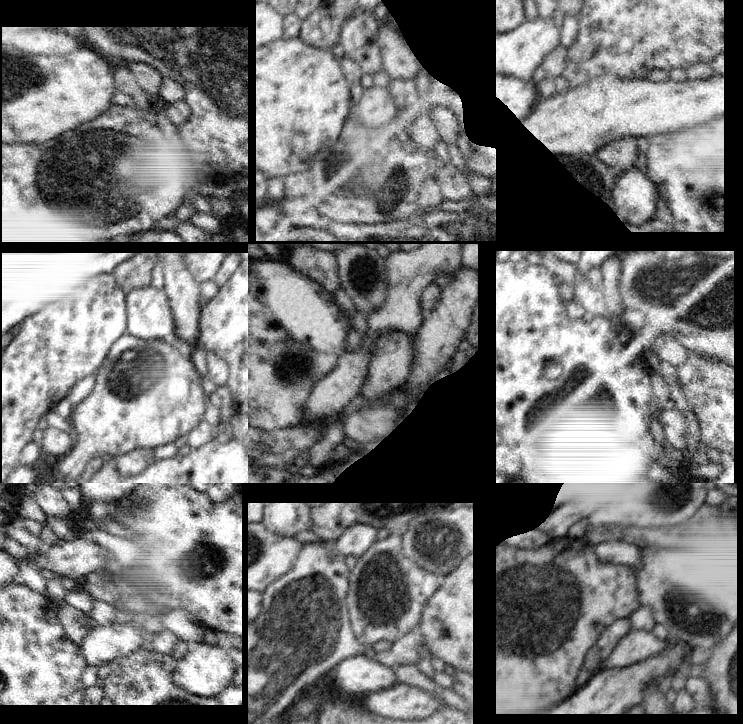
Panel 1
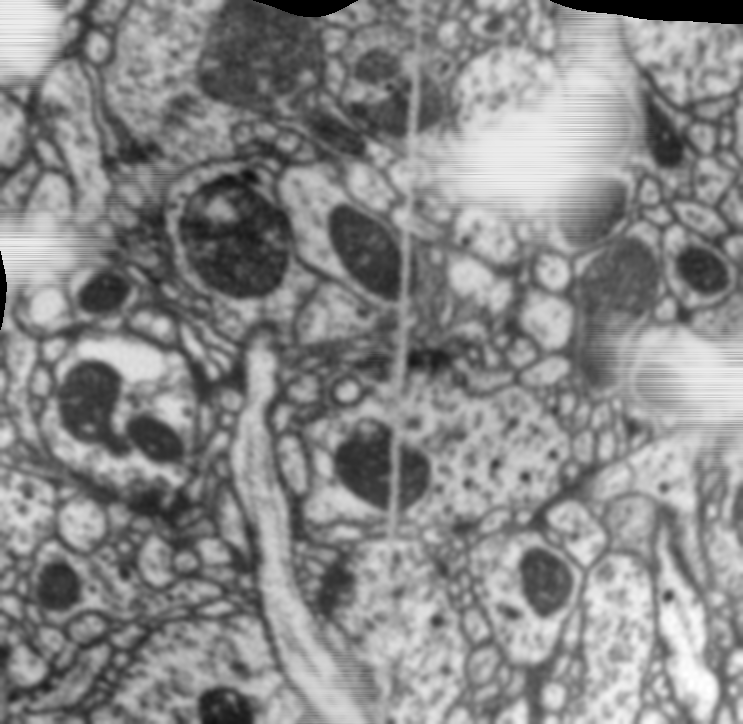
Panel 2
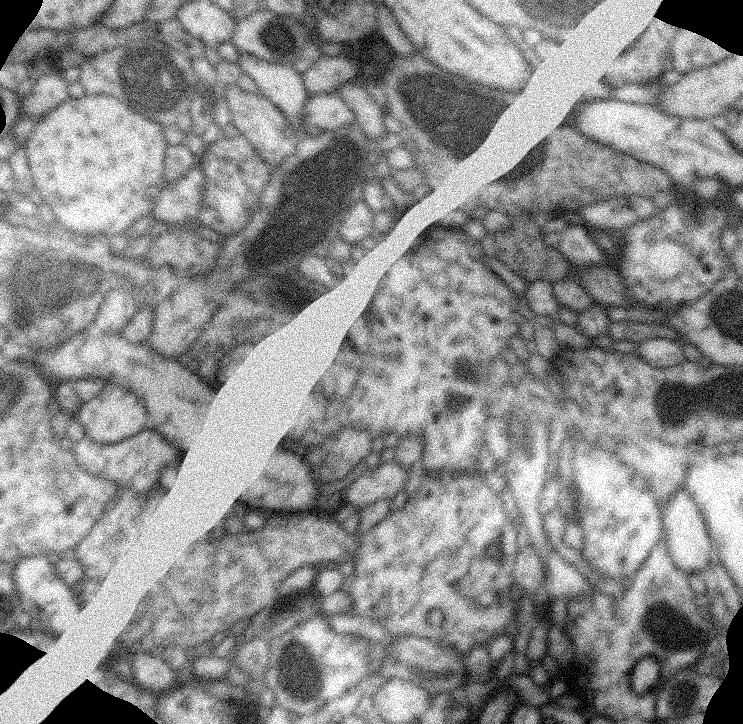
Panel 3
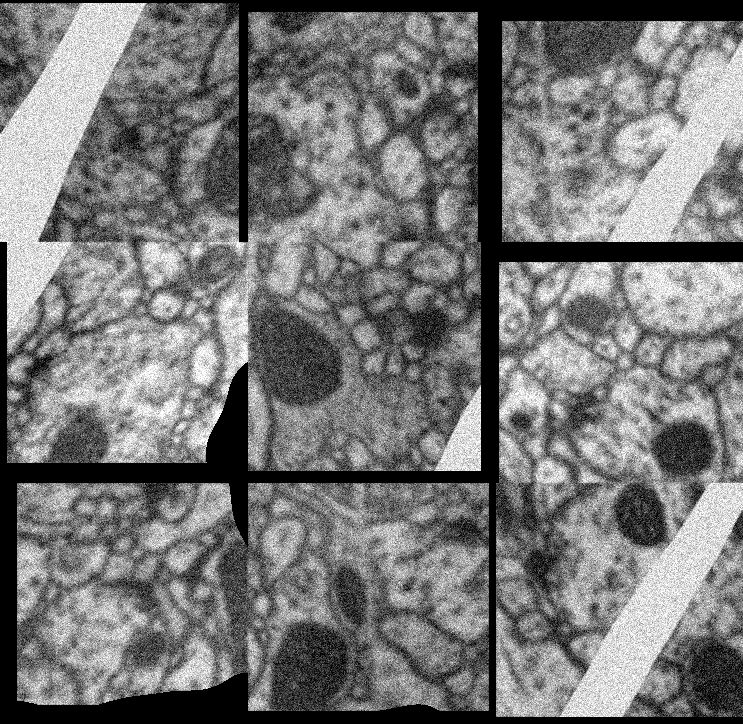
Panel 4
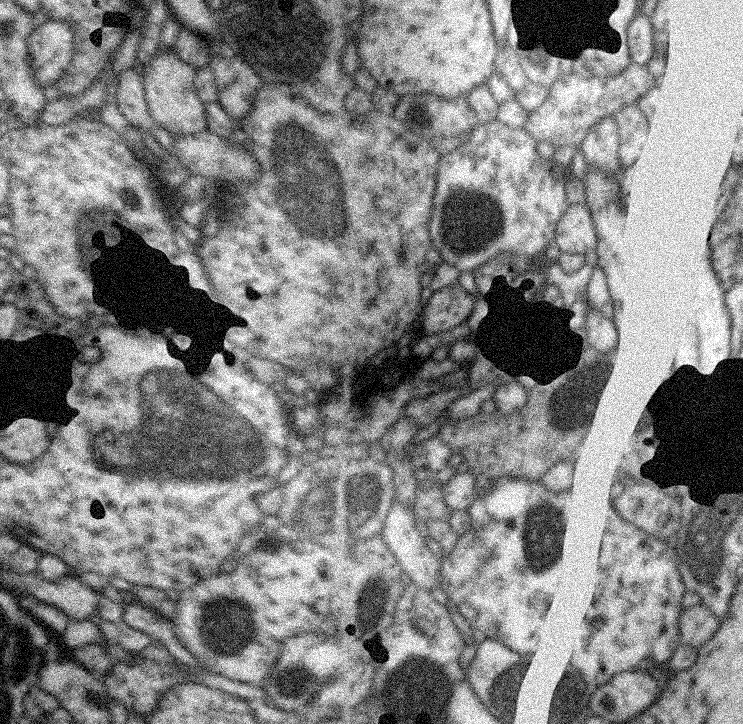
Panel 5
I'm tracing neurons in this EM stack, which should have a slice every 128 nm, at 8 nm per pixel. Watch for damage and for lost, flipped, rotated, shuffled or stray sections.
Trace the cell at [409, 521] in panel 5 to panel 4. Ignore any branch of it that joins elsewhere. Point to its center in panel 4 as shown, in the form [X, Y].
[280, 542]

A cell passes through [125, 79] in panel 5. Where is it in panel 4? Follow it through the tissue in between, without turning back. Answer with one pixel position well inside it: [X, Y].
[57, 309]

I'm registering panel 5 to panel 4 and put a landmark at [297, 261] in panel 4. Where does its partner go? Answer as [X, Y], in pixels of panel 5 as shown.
[571, 298]

